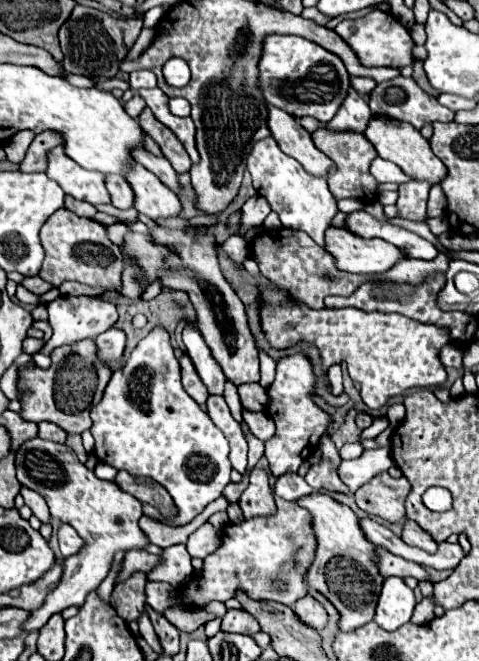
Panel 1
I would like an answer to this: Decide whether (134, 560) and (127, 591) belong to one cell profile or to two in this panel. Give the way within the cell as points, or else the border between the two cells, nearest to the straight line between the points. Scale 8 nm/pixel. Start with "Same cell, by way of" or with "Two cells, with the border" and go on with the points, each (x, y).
Two cells, with the border (116, 584), (126, 581), (129, 577), (131, 577), (131, 575), (133, 575), (133, 573), (143, 572), (146, 576)

